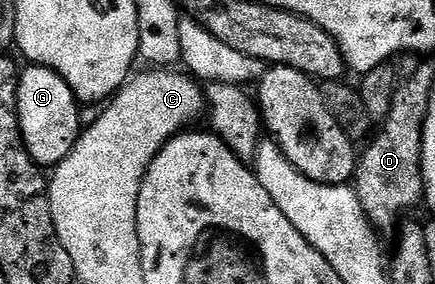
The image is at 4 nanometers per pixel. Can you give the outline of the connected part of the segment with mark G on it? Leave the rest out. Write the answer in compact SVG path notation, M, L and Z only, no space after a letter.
M29 64L20 74L18 83L18 119L28 154L41 167L62 164L80 138L81 102L70 91L70 87L54 71L41 65Z

